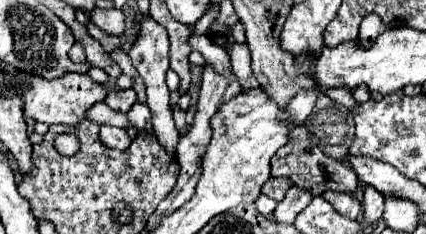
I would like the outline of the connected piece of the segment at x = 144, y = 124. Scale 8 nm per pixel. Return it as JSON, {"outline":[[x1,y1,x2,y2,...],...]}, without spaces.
{"outline":[[136,102,130,110,128,110,128,118,130,122,140,128,140,130,148,130,150,128,150,108,146,104]]}

